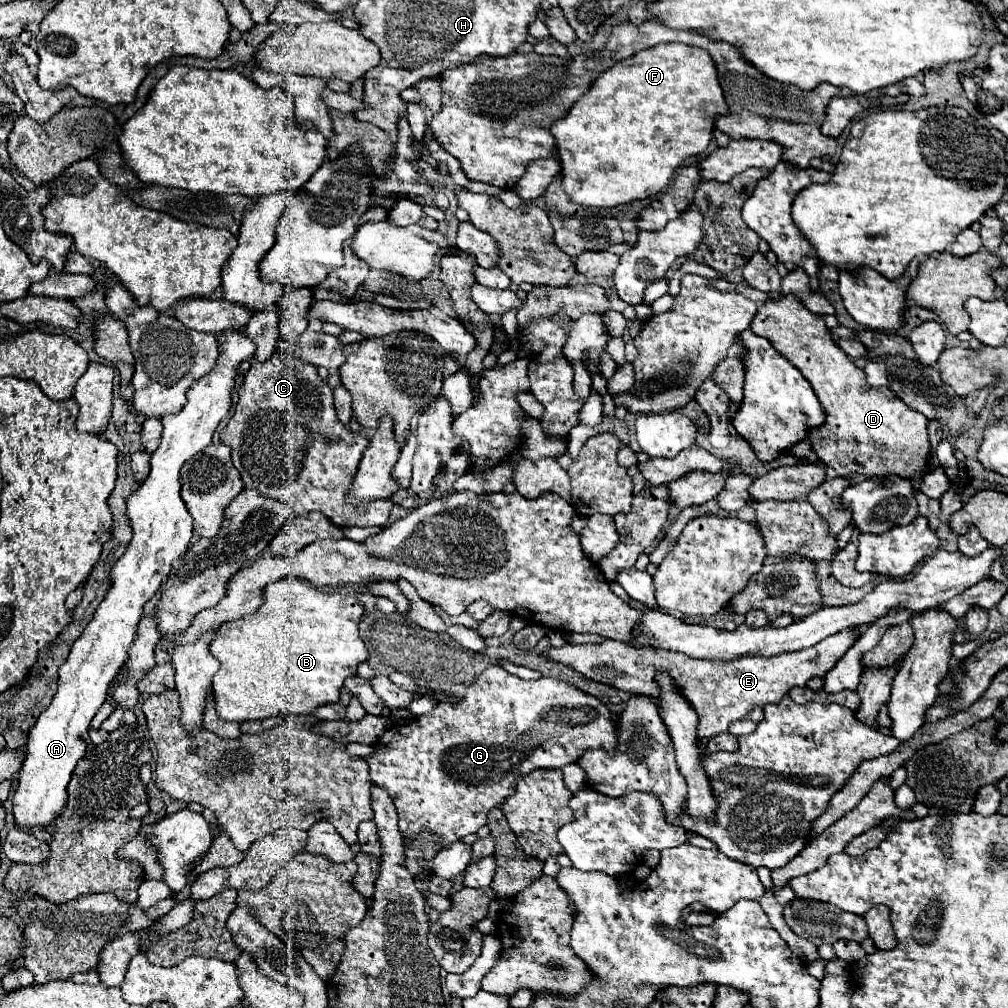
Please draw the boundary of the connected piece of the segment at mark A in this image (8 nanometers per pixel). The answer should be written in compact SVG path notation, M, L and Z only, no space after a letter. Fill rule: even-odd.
M227 329L219 335L221 347L213 371L201 377L187 391L187 405L179 413L165 415L161 419L163 435L157 451L151 453L151 473L139 485L139 489L127 497L125 515L129 517L133 539L109 571L111 587L95 609L93 619L73 643L67 661L59 667L59 689L51 705L39 715L37 723L29 731L27 757L13 793L13 817L17 829L23 833L31 833L35 827L45 829L65 807L71 773L91 743L87 731L89 723L103 705L109 683L115 679L119 667L129 655L137 625L143 617L143 607L157 595L169 577L173 561L185 555L189 547L193 525L191 515L179 495L179 471L187 459L201 453L211 443L219 421L229 413L235 371L241 361L253 357L255 345L237 331L239 329Z

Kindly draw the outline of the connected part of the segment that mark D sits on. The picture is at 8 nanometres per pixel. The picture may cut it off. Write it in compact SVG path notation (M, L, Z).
M779 295L771 297L759 307L757 317L751 321L751 331L769 339L775 345L775 349L781 355L785 355L807 377L813 391L817 393L827 419L821 427L809 429L809 441L823 465L833 467L841 477L851 477L859 473L869 479L881 479L883 475L919 479L923 475L923 469L927 467L931 453L927 437L927 419L923 417L923 413L909 409L889 387L871 387L867 383L865 371L859 369L853 363L853 359L833 341L823 317L805 309L805 305L797 301L797 297L793 295Z

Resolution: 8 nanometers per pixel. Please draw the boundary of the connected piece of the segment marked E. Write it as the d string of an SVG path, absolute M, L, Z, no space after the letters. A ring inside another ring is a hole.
M845 629L835 633L833 637L823 639L815 647L801 649L797 653L779 653L777 657L745 655L733 661L701 661L685 657L683 653L673 653L655 647L633 647L621 641L603 641L587 645L565 643L563 647L549 647L549 651L539 653L537 657L549 663L563 663L593 681L613 685L631 695L643 693L651 697L659 695L653 675L657 669L665 669L679 685L681 693L689 697L689 703L699 715L697 735L701 739L709 739L713 735L725 733L733 721L747 717L753 707L779 703L789 693L789 689L807 687L807 681L815 677L825 677L825 673L851 649L857 637L859 629Z

